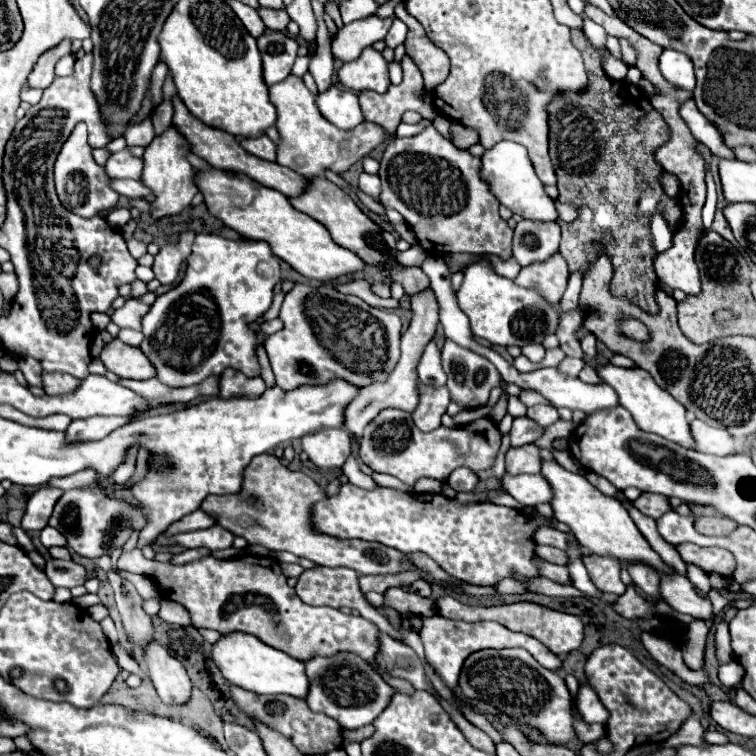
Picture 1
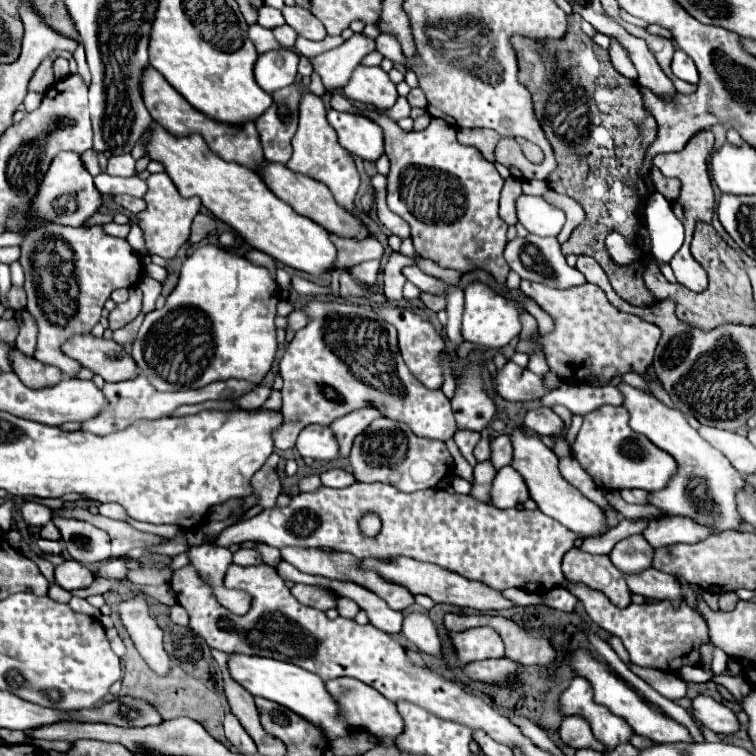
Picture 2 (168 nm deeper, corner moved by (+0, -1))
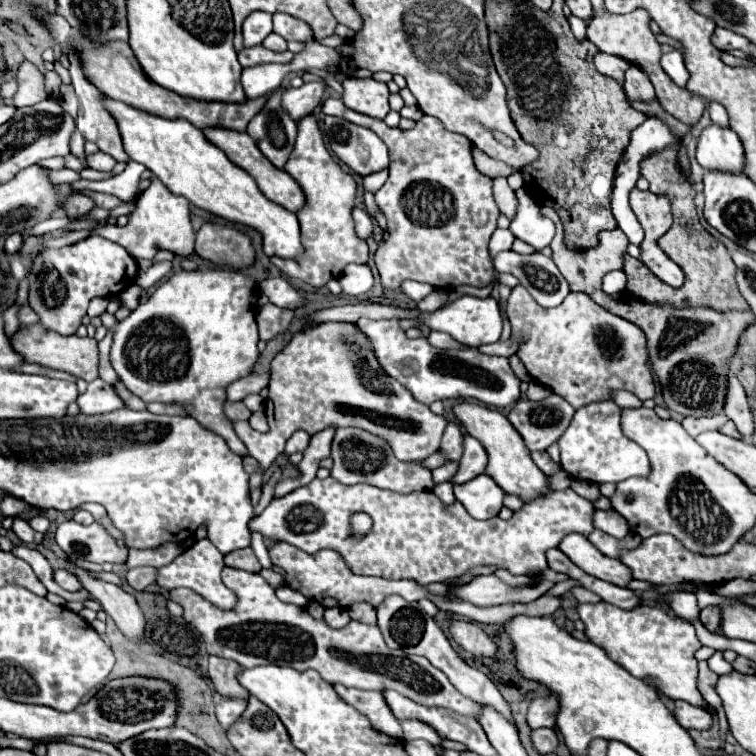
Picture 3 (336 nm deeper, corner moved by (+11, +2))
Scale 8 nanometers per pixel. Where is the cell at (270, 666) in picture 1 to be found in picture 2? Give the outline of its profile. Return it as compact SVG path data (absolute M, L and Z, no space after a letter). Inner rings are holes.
M230 653L228 673L236 683L240 683L252 695L258 695L258 697L270 699L278 705L284 705L284 707L292 709L294 713L302 715L304 719L308 719L310 723L318 725L320 729L324 729L328 739L342 737L350 731L350 727L336 717L338 705L328 695L324 681L318 675L308 673L306 669L300 669L300 667L286 663L286 661L276 661L276 659L270 659L270 657L266 659L266 657L248 657L244 653L238 653L238 655Z

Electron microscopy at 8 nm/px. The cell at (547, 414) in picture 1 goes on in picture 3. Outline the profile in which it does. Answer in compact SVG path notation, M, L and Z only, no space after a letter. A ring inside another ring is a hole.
M551 394L539 402L515 402L507 420L521 434L529 450L547 450L567 430L573 414L575 408L567 400Z

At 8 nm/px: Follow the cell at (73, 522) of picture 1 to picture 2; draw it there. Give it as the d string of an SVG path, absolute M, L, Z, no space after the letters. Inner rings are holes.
M56 513L52 521L60 529L62 543L74 561L88 565L112 557L110 537L106 531L86 521L76 521L74 517L60 517L60 513Z

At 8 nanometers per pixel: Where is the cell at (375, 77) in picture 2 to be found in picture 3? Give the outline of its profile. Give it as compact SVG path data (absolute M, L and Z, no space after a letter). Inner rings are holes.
M347 78L343 82L343 102L347 108L383 120L389 112L389 90L387 84L377 82L373 78L357 80L357 78Z

